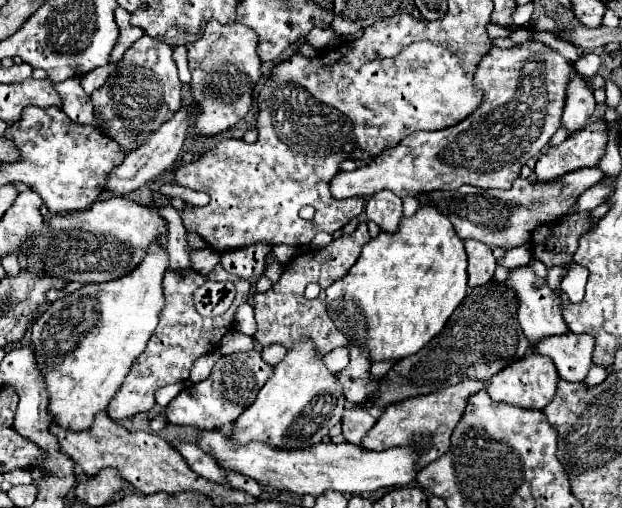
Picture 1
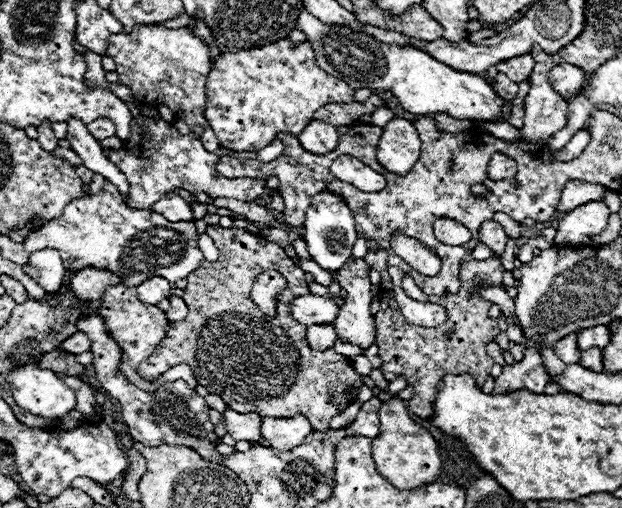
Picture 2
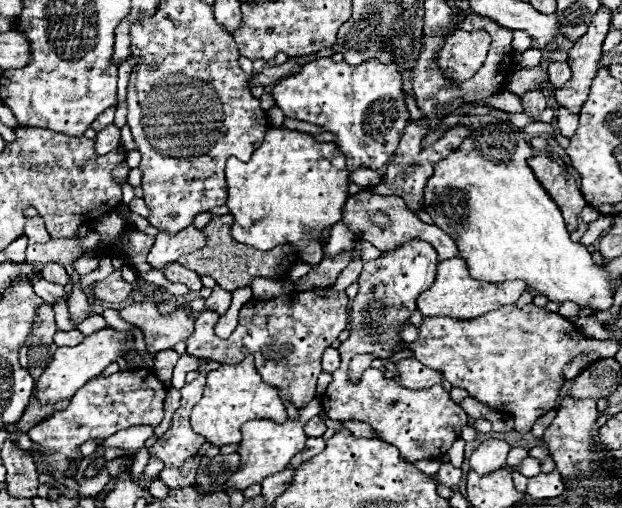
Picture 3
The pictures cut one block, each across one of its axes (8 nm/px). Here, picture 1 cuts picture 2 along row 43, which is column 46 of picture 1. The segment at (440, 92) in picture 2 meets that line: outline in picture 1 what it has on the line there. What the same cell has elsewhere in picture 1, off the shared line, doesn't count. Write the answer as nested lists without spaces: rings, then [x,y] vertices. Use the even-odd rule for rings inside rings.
[[[156,240],[148,246],[144,260],[126,276],[102,284],[86,284],[62,300],[50,304],[50,308],[32,326],[32,344],[36,350],[38,368],[42,370],[48,386],[50,414],[62,428],[88,430],[94,414],[104,410],[110,398],[116,394],[132,362],[144,352],[146,342],[158,326],[158,316],[164,310],[166,298],[162,290],[162,278],[170,268],[164,240]]]

